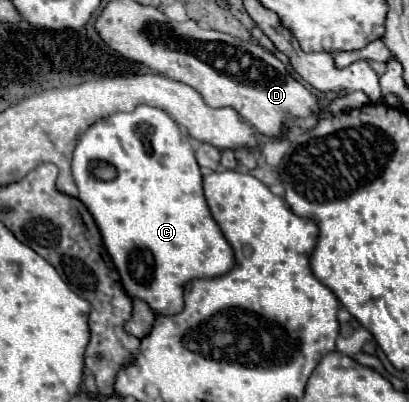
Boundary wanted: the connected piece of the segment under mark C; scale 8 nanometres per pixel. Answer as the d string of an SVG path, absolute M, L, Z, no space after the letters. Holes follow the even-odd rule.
M140 106L136 108L134 112L116 112L104 120L98 120L96 124L92 124L92 128L88 128L88 132L84 132L84 136L80 136L78 140L78 146L74 150L74 158L72 158L72 174L74 174L74 182L78 186L78 198L86 204L86 208L90 210L90 214L94 216L98 228L100 228L100 234L102 234L102 240L104 240L104 246L122 278L122 284L126 288L126 292L142 302L146 302L152 312L156 314L166 314L166 316L174 316L178 314L182 308L184 308L184 284L194 280L194 278L216 278L216 276L224 276L232 266L234 266L234 252L232 252L232 246L228 244L228 240L224 238L220 226L216 224L216 220L212 218L210 214L210 208L206 204L206 198L204 198L204 192L202 192L202 174L200 174L200 166L194 158L194 150L188 142L182 140L182 132L178 128L178 124L164 112L164 110L158 110L158 108L152 108L152 106ZM102 166L110 166L114 168L114 178L110 180L102 180L96 176L96 170L100 170Z

